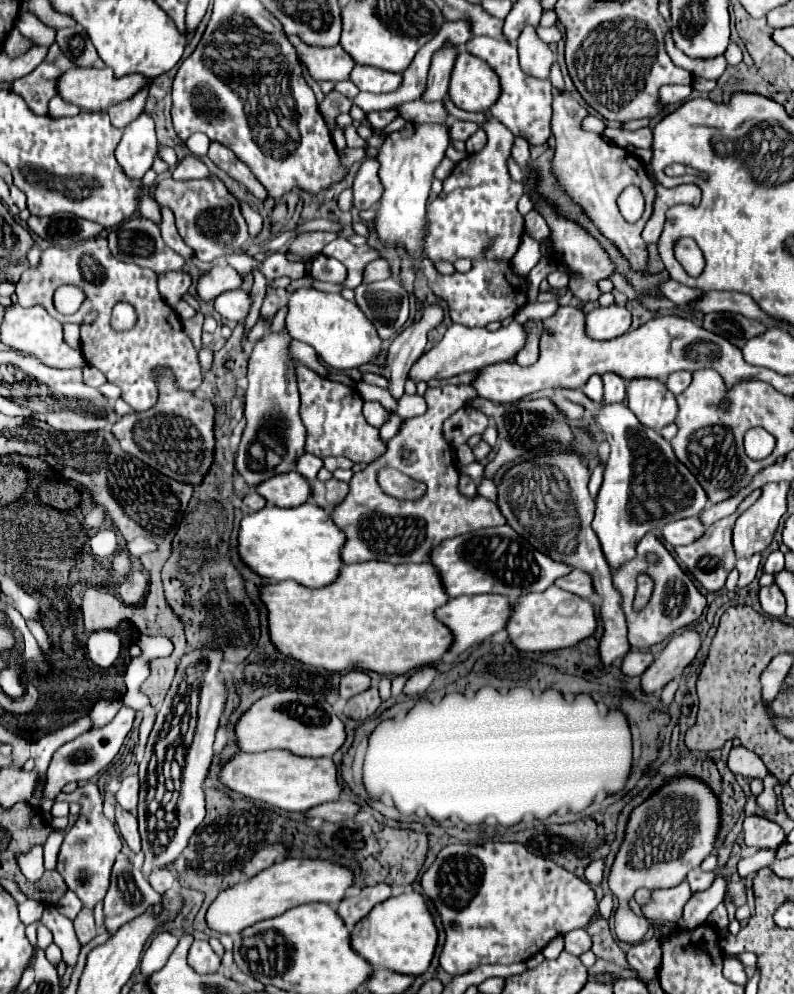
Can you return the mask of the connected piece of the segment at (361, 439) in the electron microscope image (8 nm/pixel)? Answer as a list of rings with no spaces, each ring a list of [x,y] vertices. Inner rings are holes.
[[[302,363],[296,365],[296,381],[302,401],[300,417],[306,427],[306,453],[322,459],[328,455],[342,455],[354,463],[372,463],[386,453],[386,443],[380,439],[380,429],[372,427],[362,415],[364,399],[360,397],[358,389],[334,383],[330,379],[322,379]]]

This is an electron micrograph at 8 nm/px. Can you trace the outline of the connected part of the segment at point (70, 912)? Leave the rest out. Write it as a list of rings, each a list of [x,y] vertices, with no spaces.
[[[66,893],[62,899],[60,899],[60,905],[58,905],[58,911],[62,913],[62,915],[66,915],[68,919],[72,919],[74,915],[78,915],[78,909],[80,909],[80,901],[76,899],[76,895],[74,893]]]

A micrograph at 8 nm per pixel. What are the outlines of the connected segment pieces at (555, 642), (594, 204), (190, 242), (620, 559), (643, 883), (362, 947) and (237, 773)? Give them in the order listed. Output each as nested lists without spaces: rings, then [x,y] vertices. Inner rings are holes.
[[[556,585],[542,593],[522,595],[514,605],[514,615],[508,621],[508,633],[516,649],[520,651],[552,651],[564,649],[588,639],[596,633],[598,619],[594,605],[574,593],[568,593]]]
[[[554,91],[554,101],[552,101],[552,133],[556,137],[556,153],[552,159],[552,171],[558,179],[560,189],[576,203],[582,207],[584,215],[598,227],[598,231],[614,241],[622,257],[628,261],[628,265],[634,271],[644,271],[648,269],[648,249],[642,239],[642,229],[646,221],[650,219],[654,211],[654,199],[656,199],[656,189],[652,179],[648,177],[642,161],[632,155],[630,151],[608,143],[600,133],[590,133],[582,129],[582,119],[588,115],[584,107],[576,99],[572,99],[566,91]],[[628,185],[636,185],[642,189],[644,199],[646,199],[646,211],[636,223],[626,223],[622,215],[618,215],[616,199],[618,199],[618,189],[624,189]]]
[[[216,175],[190,181],[174,181],[170,177],[162,179],[154,187],[154,199],[160,207],[172,209],[178,233],[182,235],[186,245],[194,249],[194,255],[200,261],[214,261],[222,255],[234,253],[248,239],[248,225],[242,217],[240,203]]]
[[[554,387],[554,391],[560,391],[566,399],[590,411],[610,443],[610,457],[604,469],[604,483],[596,497],[596,517],[592,521],[592,529],[596,531],[612,569],[634,559],[636,545],[648,533],[648,529],[664,527],[676,519],[696,517],[706,507],[704,489],[676,459],[670,441],[666,441],[660,431],[644,427],[626,403],[598,405],[590,401],[582,389]]]
[[[682,777],[682,779],[672,779],[672,781],[668,781],[658,793],[654,793],[646,803],[642,803],[640,807],[636,807],[634,811],[632,811],[632,815],[630,815],[630,821],[628,821],[628,829],[626,829],[626,839],[624,839],[624,843],[622,843],[622,847],[620,847],[620,851],[618,851],[618,855],[616,855],[616,861],[614,861],[614,865],[612,865],[612,871],[610,871],[610,875],[608,875],[608,885],[610,885],[610,891],[612,891],[612,895],[616,895],[618,897],[618,909],[616,909],[616,929],[614,929],[614,933],[616,933],[616,937],[620,939],[620,941],[626,941],[626,943],[638,943],[638,941],[642,941],[644,936],[647,934],[647,931],[654,929],[654,927],[660,929],[663,933],[671,933],[676,929],[676,923],[663,921],[663,920],[650,920],[645,917],[635,916],[633,911],[629,906],[629,901],[632,899],[632,895],[636,893],[636,889],[640,889],[640,887],[646,887],[646,889],[670,889],[670,887],[676,887],[676,885],[680,885],[684,879],[686,879],[686,875],[688,875],[688,871],[692,871],[694,867],[698,867],[710,853],[712,853],[712,849],[714,849],[714,841],[716,841],[716,835],[718,835],[718,829],[720,829],[720,807],[718,807],[718,799],[714,797],[714,793],[710,791],[710,787],[708,785],[704,785],[704,783],[700,783],[700,781],[696,781],[696,779],[688,779],[688,777]]]
[[[404,893],[376,905],[352,931],[352,947],[374,967],[390,969],[404,975],[422,975],[434,957],[438,929],[430,915],[428,903],[420,893]]]
[[[264,751],[264,753],[238,753],[230,759],[220,781],[224,787],[242,793],[248,799],[264,801],[272,807],[286,811],[306,811],[316,805],[338,801],[342,795],[342,785],[338,783],[338,769],[330,757],[300,757],[290,751]]]

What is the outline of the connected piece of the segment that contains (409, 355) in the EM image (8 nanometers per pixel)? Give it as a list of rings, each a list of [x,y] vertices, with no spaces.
[[[426,305],[426,309],[422,311],[422,319],[414,321],[390,343],[386,369],[370,367],[372,373],[380,373],[390,381],[388,391],[392,393],[392,397],[400,399],[404,395],[404,381],[408,377],[408,371],[414,361],[418,361],[418,357],[424,353],[428,331],[438,323],[442,323],[440,305]]]

